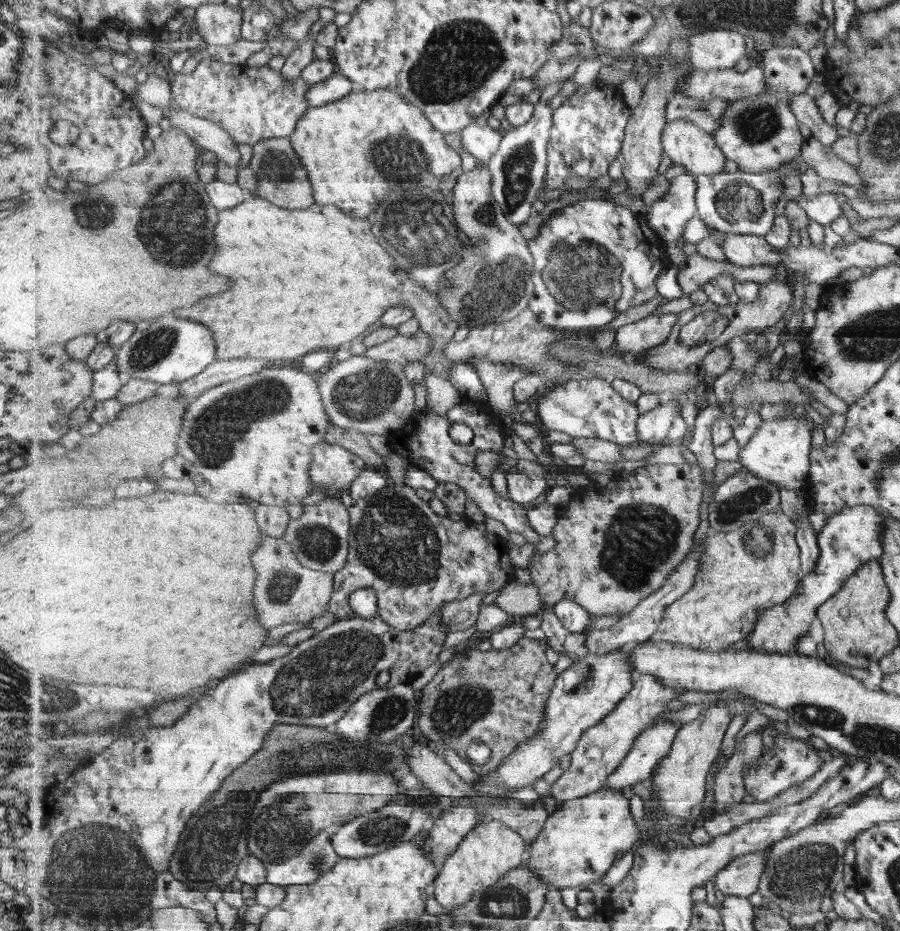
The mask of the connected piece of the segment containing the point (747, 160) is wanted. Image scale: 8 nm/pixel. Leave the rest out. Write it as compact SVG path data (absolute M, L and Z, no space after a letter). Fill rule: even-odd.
M773 47L763 51L762 55L761 67L767 76L767 91L763 95L732 100L714 133L726 158L734 161L739 171L751 174L777 170L781 165L800 159L805 140L799 132L800 122L791 109L791 98L795 94L805 94L811 80L819 73L803 48Z

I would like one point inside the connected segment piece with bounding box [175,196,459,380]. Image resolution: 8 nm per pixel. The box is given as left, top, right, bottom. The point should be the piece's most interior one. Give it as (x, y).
(344, 280)

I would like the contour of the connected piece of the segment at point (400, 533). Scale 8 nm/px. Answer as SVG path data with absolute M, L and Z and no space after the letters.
M389 484L387 487L383 488L375 496L369 496L369 498L363 498L363 500L355 501L355 504L349 509L349 516L351 517L351 532L349 532L349 554L345 566L335 572L335 592L333 592L333 598L331 598L330 612L335 615L336 620L346 620L357 616L353 611L350 603L350 596L359 589L365 589L365 586L381 586L381 588L375 588L378 596L378 616L386 621L391 627L397 628L405 632L405 634L414 634L414 632L427 624L431 618L433 618L435 613L439 613L441 608L446 602L453 602L455 600L463 600L463 598L469 598L473 594L491 594L495 590L499 590L501 586L506 586L512 581L515 574L515 567L511 564L511 558L509 558L509 545L501 537L487 532L485 528L485 523L477 523L468 519L462 519L459 521L453 521L451 518L439 516L429 503L425 500L421 500L417 496L415 489L407 485L397 485Z

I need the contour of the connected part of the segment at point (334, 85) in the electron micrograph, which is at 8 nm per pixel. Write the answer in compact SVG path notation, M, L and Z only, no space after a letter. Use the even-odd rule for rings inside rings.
M339 72L325 80L325 82L311 85L309 92L307 92L307 99L309 99L311 106L321 106L341 100L343 96L351 94L357 88L347 75Z

